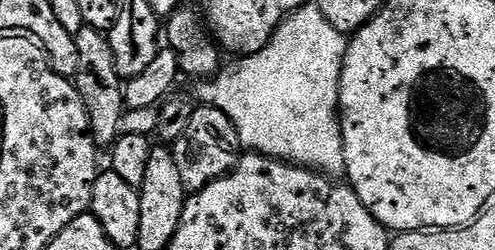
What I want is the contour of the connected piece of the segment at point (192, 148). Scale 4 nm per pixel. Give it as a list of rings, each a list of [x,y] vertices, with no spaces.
[[[203,104],[197,105],[186,132],[182,132],[182,136],[171,143],[170,149],[174,164],[178,164],[178,172],[182,175],[184,189],[188,192],[201,190],[214,180],[225,178],[242,157],[240,137],[232,121],[218,108]]]

